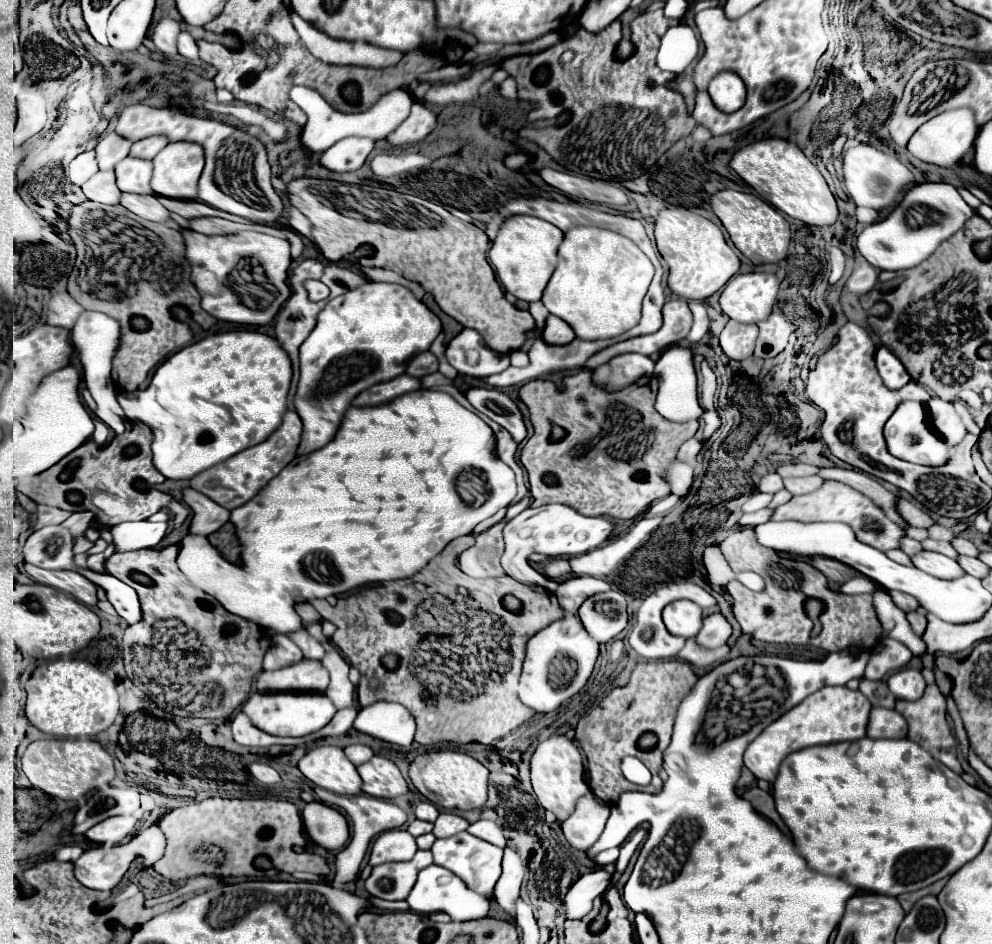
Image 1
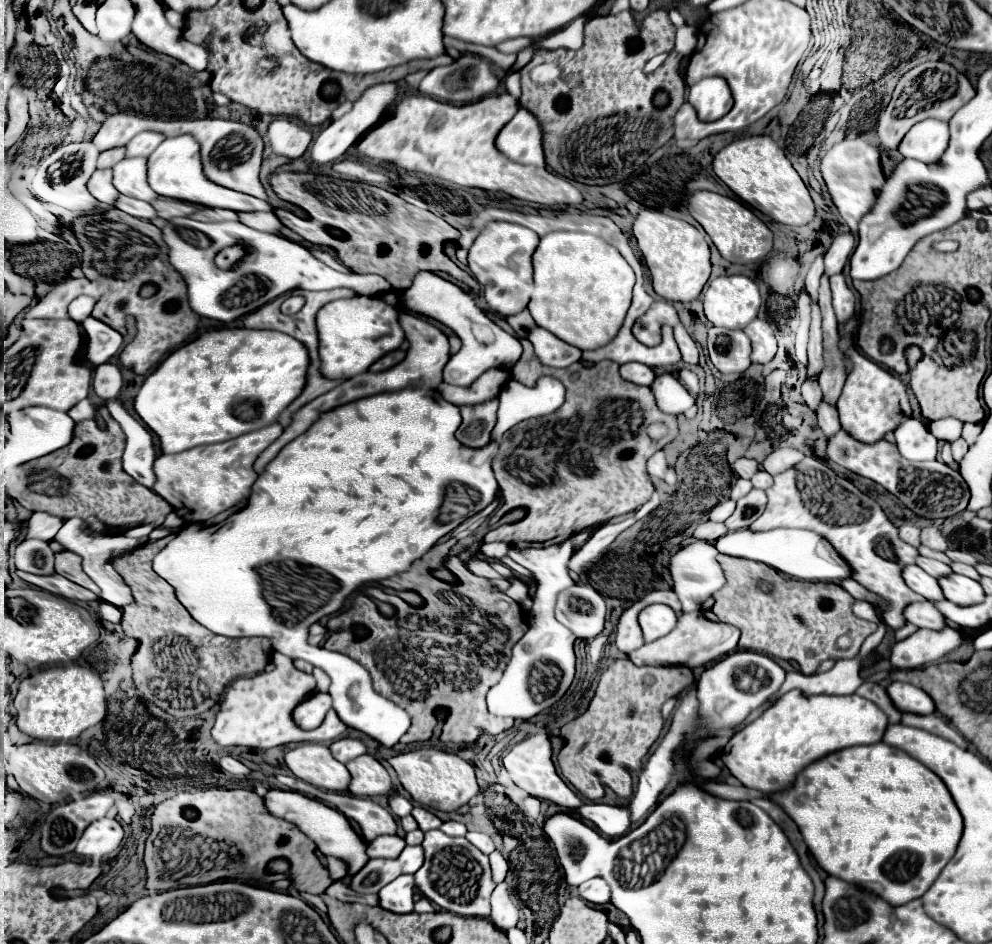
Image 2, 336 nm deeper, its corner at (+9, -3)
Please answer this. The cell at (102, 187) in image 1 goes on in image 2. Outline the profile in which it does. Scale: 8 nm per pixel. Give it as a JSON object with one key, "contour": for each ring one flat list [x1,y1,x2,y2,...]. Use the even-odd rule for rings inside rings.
{"contour":[[96,170,88,180,88,190,98,202,108,206,112,206,120,196,112,184,112,170]]}

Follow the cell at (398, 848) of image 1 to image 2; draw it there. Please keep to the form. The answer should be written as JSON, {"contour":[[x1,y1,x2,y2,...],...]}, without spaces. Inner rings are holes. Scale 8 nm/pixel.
{"contour":[[392,834,392,836,380,836,368,844,368,856,370,858,398,858,404,850,406,842,404,838]]}

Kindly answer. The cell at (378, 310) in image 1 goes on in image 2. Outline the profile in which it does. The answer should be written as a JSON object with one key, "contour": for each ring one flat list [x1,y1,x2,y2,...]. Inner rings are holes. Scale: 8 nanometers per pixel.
{"contour":[[352,296,334,300,318,310,316,316,320,342,320,376,326,380,348,380,366,372,378,358,400,348,406,340,400,326,400,312,378,296]]}

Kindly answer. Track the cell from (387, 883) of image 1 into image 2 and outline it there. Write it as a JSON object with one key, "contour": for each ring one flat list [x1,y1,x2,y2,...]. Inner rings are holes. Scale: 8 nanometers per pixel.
{"contour":[[368,860,350,880,350,888,358,894,378,894,386,884,402,874,398,860]]}

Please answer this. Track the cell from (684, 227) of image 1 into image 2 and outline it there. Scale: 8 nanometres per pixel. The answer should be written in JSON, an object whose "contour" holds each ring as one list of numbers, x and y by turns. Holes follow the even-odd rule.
{"contour":[[640,210,632,228,634,238,638,240,638,248,642,258,650,270,652,286,658,296,670,302,692,302,700,296,704,284,710,278,712,262,710,248,704,236,688,222,666,216,660,210]]}

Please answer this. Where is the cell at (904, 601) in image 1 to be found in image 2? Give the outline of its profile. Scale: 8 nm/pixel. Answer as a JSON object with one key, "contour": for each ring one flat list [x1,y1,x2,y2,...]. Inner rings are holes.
{"contour":[[922,600,922,602,912,602,904,608,904,618,912,624,916,624,918,628,940,628,940,626,946,626,946,620,942,614,938,614,938,610,934,608,932,602,928,600]]}

